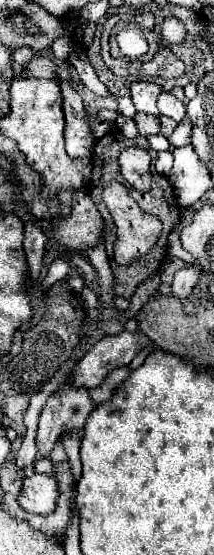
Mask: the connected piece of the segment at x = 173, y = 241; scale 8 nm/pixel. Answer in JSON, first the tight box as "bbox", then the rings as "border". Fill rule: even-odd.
{"bbox":[167,222,195,264],"border":[[[179,222],[171,231],[168,237],[167,249],[171,256],[180,258],[185,263],[192,264],[195,261],[194,257],[182,247],[180,238],[178,237],[182,227],[183,224]]]}

